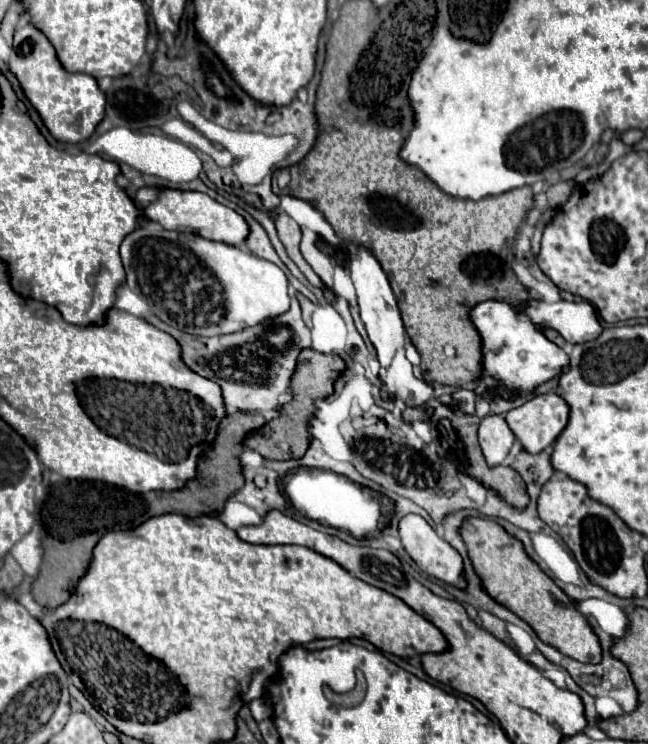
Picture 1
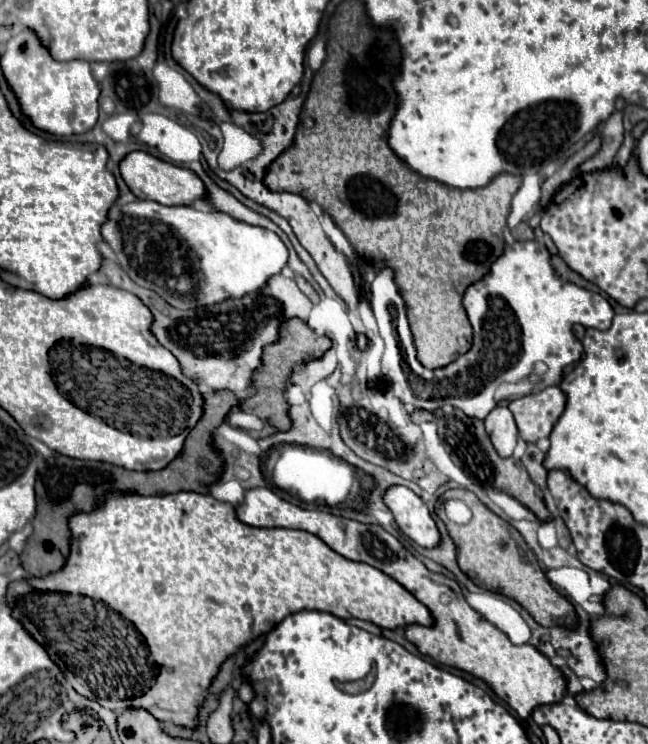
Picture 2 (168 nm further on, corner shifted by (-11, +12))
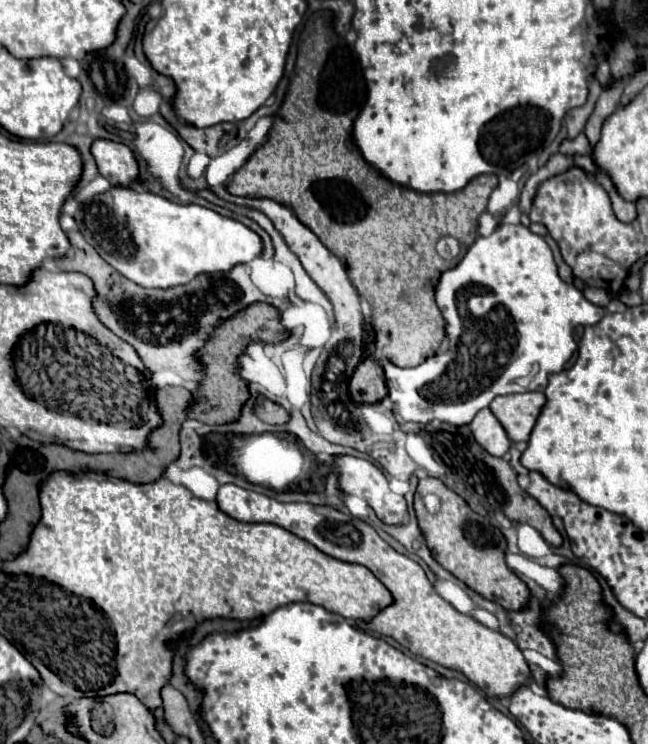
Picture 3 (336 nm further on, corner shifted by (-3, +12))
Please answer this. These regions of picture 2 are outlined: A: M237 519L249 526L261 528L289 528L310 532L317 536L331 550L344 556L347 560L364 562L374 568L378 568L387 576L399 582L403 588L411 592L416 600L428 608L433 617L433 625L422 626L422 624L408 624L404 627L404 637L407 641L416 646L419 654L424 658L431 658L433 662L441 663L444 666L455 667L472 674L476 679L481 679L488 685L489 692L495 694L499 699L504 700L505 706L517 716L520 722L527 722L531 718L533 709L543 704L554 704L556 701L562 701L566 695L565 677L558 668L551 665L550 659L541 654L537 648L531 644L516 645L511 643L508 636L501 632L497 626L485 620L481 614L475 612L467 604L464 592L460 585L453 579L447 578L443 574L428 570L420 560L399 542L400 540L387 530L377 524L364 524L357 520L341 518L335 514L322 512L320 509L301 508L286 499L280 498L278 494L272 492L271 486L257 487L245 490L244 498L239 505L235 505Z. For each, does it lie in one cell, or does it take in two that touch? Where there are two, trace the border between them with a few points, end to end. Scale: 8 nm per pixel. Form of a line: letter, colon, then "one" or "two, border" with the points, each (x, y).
A: one

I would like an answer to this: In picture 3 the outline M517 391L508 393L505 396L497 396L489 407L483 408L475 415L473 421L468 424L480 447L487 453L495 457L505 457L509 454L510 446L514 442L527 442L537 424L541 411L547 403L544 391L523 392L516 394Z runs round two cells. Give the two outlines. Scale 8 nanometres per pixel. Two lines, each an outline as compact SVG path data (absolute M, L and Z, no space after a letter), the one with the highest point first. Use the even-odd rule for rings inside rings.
M544 391L508 393L497 396L489 404L489 409L495 414L507 436L514 442L527 442L537 424L541 411L547 403Z
M487 408L480 410L473 421L468 424L480 447L495 457L505 457L509 454L512 441L507 436L505 428L497 420L495 414Z

